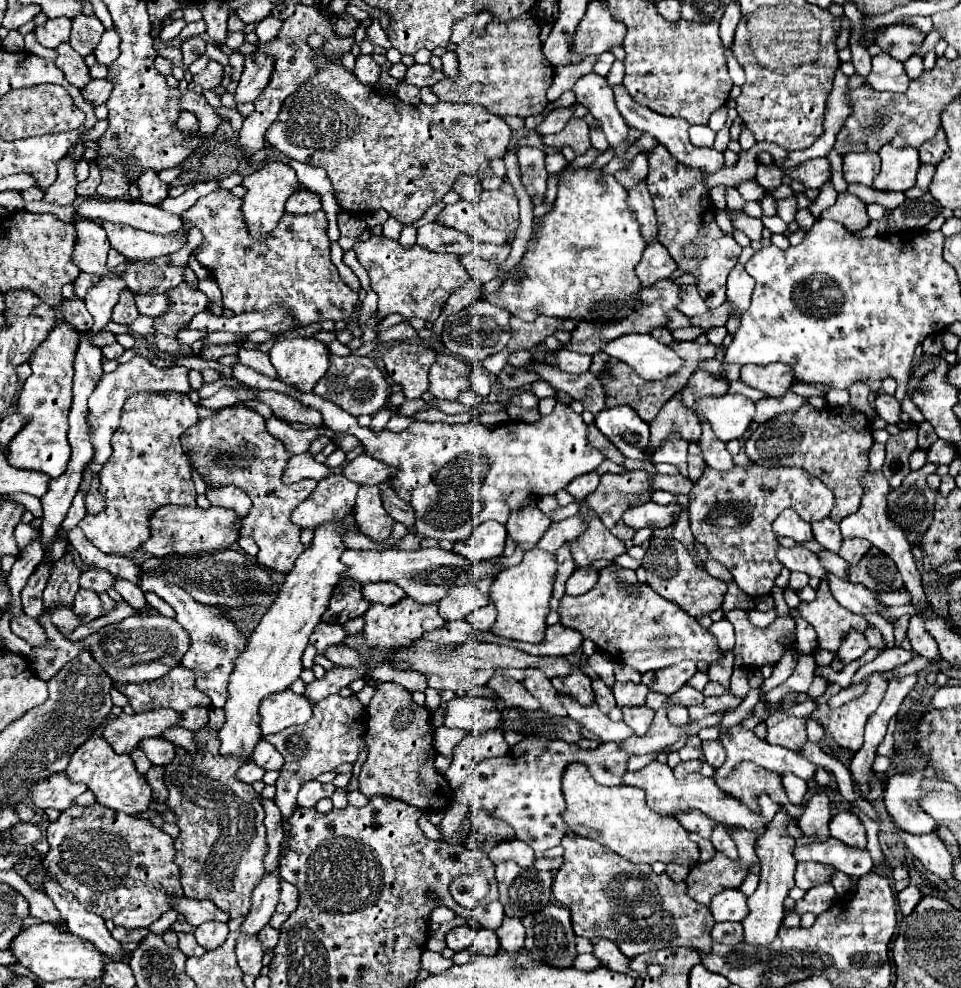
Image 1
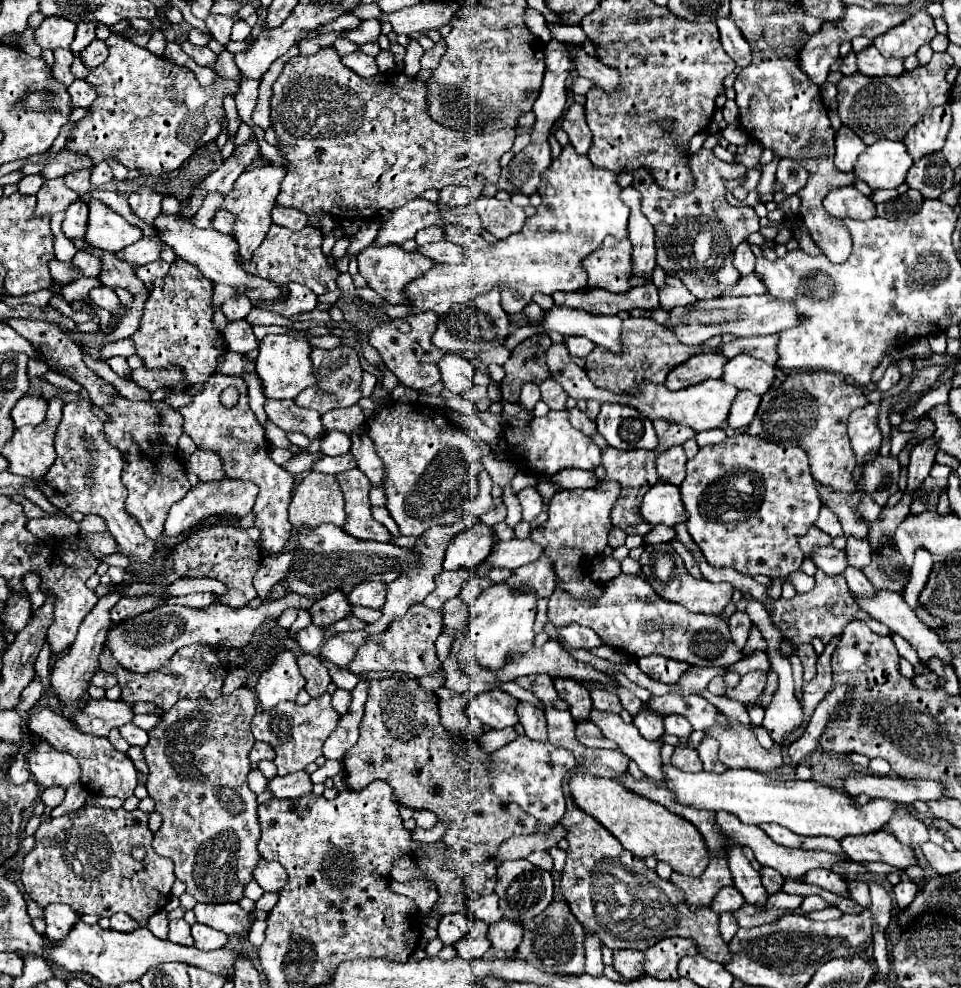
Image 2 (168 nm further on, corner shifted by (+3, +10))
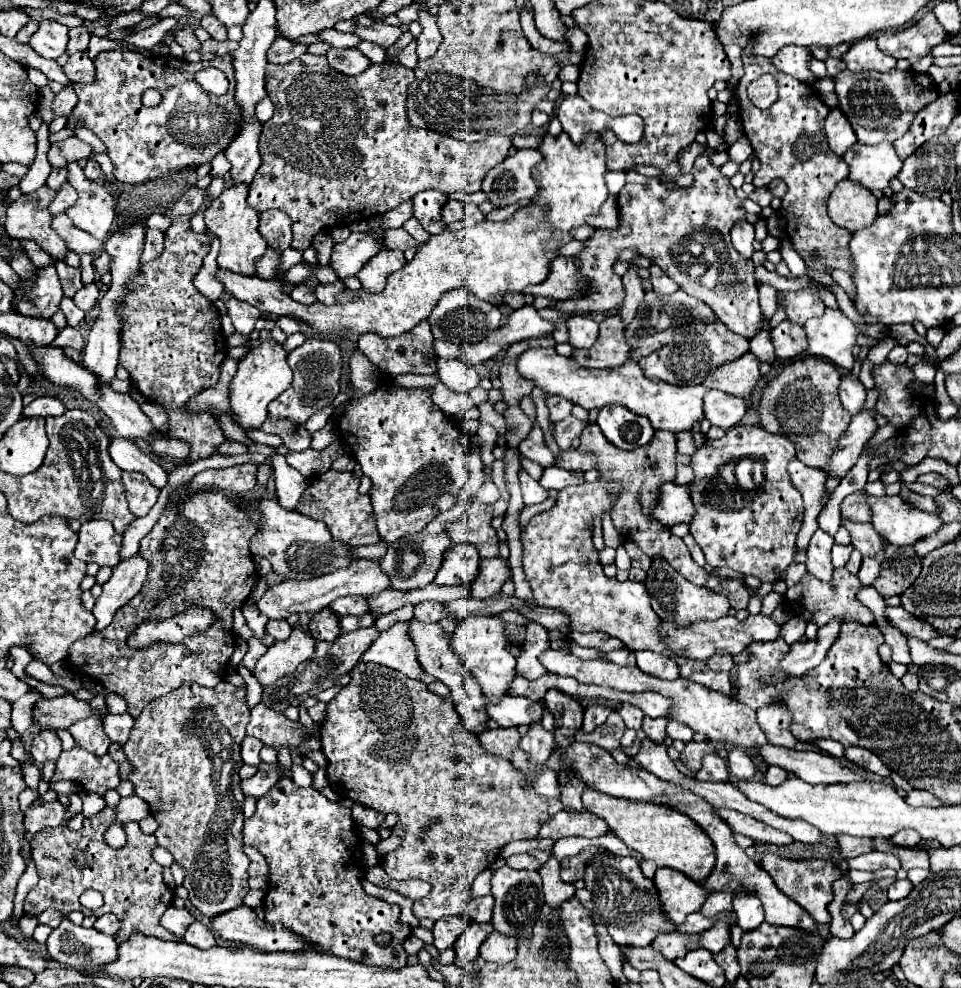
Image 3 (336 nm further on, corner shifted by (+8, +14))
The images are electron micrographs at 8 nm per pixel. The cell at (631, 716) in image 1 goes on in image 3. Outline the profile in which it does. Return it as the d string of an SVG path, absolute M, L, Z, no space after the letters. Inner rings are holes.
M644 718L644 724L642 724L642 730L644 734L652 740L652 742L658 742L662 744L664 738L666 738L666 724L668 724L668 718Z

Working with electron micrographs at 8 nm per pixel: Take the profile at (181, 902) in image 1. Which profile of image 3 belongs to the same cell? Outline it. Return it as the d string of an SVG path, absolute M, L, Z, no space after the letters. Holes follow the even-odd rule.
M248 906L234 908L232 912L222 912L220 916L210 918L212 928L220 934L220 938L230 942L248 944L256 950L264 952L300 952L306 948L306 942L294 932L286 930L280 924L266 924L256 916L256 912Z

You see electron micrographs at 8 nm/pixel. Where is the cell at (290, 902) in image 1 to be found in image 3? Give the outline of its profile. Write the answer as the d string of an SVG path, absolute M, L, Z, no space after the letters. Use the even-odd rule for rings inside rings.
M246 846L244 852L246 852L248 858L250 858L248 874L250 874L250 876L268 876L270 868L268 868L266 858L260 854L260 850L258 850L258 848L252 848L252 846Z

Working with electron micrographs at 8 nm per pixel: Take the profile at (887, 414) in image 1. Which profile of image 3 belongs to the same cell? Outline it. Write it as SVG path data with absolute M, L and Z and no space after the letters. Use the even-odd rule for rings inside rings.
M896 344L896 346L890 350L890 354L888 354L888 362L892 362L892 364L904 364L906 358L908 358L908 352L906 352L906 348L900 346L900 344Z

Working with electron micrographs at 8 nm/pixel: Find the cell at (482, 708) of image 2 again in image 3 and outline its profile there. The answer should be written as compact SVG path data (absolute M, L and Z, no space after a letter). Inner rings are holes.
M502 696L498 704L492 704L486 700L486 712L492 720L498 722L502 728L510 726L522 726L522 724L532 724L542 718L542 702L532 702L522 696Z

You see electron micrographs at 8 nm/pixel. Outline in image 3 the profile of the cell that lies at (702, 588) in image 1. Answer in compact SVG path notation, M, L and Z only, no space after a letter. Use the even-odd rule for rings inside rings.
M654 556L654 558L652 558L652 566L650 566L650 570L646 572L644 584L646 584L646 588L648 588L648 594L650 594L654 612L656 612L662 620L674 620L674 622L678 622L680 626L688 626L688 624L698 622L698 620L718 620L718 618L726 616L728 610L730 610L728 598L726 598L724 594L712 592L712 590L708 590L708 588L694 586L694 584L688 582L684 576L680 576L680 574L670 566L670 562L664 560L662 556Z

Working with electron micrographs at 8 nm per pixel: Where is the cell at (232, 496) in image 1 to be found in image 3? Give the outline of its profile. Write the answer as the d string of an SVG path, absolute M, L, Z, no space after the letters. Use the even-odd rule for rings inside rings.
M180 216L176 224L164 232L162 256L152 264L142 264L142 276L132 282L120 348L120 364L128 368L134 386L148 400L166 408L170 416L168 434L186 440L188 448L192 448L188 464L214 456L226 440L214 416L200 414L192 418L184 414L184 404L196 392L218 382L220 364L226 358L226 340L222 336L218 308L192 286L192 278L208 252L210 238L192 232L186 216Z

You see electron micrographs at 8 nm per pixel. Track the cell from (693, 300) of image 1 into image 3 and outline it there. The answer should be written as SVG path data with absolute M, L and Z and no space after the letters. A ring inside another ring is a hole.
M654 264L650 266L650 282L654 286L656 294L674 294L678 290L678 286L674 284L674 280L670 276L666 276L660 268L656 268Z

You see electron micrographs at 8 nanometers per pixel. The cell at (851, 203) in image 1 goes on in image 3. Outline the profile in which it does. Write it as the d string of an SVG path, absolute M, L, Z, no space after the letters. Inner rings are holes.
M852 180L838 182L828 198L828 214L834 224L854 232L876 218L876 196Z

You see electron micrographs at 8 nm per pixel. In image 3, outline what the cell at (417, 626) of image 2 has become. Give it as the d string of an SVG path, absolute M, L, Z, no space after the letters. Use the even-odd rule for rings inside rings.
M398 622L386 632L382 632L360 660L394 668L406 674L408 678L420 680L424 684L430 684L436 680L420 668L420 662L416 656L416 644L408 640L408 622Z

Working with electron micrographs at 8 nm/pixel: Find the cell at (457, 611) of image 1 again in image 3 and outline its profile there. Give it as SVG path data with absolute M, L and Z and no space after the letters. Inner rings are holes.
M492 558L492 560L482 560L482 570L476 576L476 582L471 584L471 594L477 599L486 599L492 594L496 594L506 576L510 574L510 566L508 562L500 560L500 558Z

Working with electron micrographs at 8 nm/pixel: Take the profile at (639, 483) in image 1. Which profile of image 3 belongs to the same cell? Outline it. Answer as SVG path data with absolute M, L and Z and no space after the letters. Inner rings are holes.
M590 424L580 434L580 448L596 454L596 458L598 458L596 468L602 470L602 478L604 480L618 480L618 482L622 482L622 492L618 496L618 502L612 508L612 522L614 522L616 530L620 532L620 536L624 540L630 538L648 556L664 556L672 564L672 568L678 570L692 584L706 586L706 588L710 588L714 592L726 594L734 610L744 610L748 606L750 594L748 594L748 588L740 580L728 578L728 576L720 576L720 574L714 574L714 572L710 574L704 568L700 568L692 560L692 556L690 556L686 544L682 542L682 538L672 536L668 526L664 526L658 520L654 520L650 514L650 510L656 504L656 498L660 494L660 486L666 482L672 482L674 476L676 476L676 468L674 468L676 438L674 438L672 432L658 430L654 434L654 440L646 448L638 448L638 450L626 452L626 450L618 450L614 444L610 444L596 424Z

